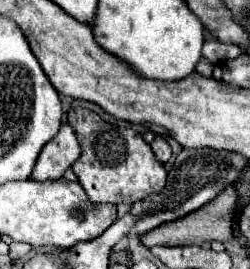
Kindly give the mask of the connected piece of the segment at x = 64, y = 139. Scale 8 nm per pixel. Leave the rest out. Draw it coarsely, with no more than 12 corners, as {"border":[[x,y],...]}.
{"border":[[70,124],[42,148],[32,180],[58,180],[80,158]]}

